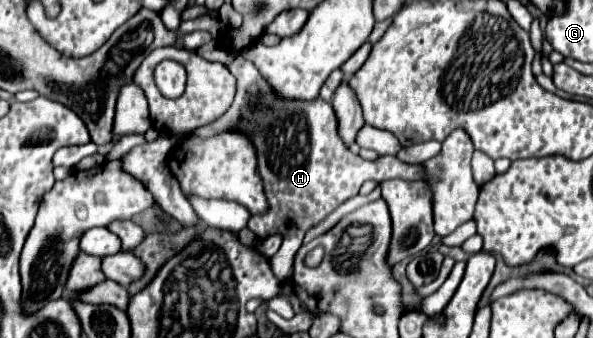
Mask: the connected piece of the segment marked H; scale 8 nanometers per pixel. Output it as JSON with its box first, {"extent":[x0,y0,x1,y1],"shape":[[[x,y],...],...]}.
{"extent":[193,40,427,282],"shape":[[[215,40],[201,46],[199,54],[207,60],[219,60],[229,66],[237,78],[237,94],[231,110],[227,110],[219,122],[203,126],[193,134],[201,134],[205,138],[207,130],[219,130],[233,122],[233,126],[241,126],[241,130],[253,138],[253,144],[257,146],[259,174],[269,200],[269,212],[251,216],[247,228],[261,240],[271,234],[283,236],[281,248],[271,258],[271,268],[281,282],[291,276],[293,256],[303,242],[303,234],[329,216],[339,204],[357,196],[363,182],[383,182],[389,178],[427,180],[427,170],[423,166],[405,164],[395,156],[381,156],[377,162],[369,162],[351,154],[343,146],[341,138],[337,138],[337,118],[331,104],[321,102],[321,98],[317,98],[317,102],[281,102],[281,98],[273,98],[273,90],[265,86],[265,80],[257,74],[253,62],[241,54],[229,54]]]}

